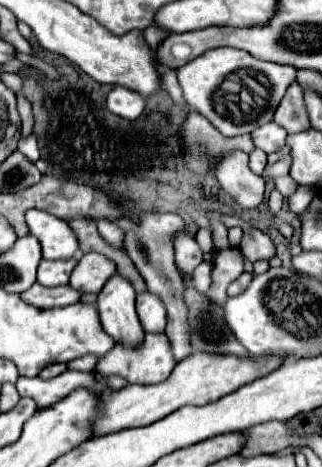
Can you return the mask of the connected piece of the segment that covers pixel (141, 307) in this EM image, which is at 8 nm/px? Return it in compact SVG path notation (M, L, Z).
M142 291L136 295L136 311L142 321L144 331L148 333L160 333L166 325L166 307L162 307L162 301L156 295L150 295L148 291Z

